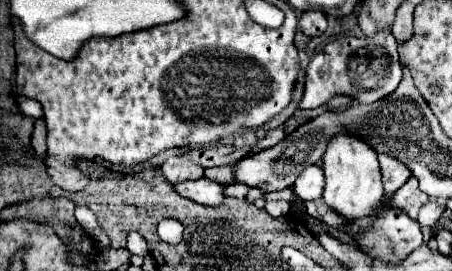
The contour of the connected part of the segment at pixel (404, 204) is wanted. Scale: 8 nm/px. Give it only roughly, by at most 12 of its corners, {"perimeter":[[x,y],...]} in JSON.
{"perimeter":[[415,178],[393,194],[391,206],[417,220],[429,198]]}

